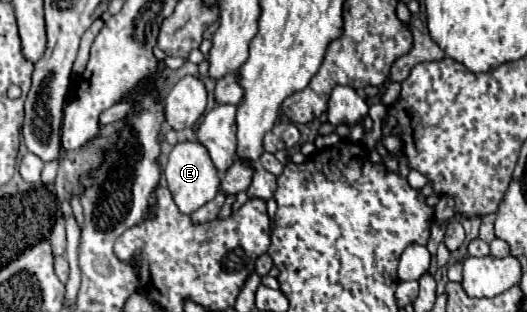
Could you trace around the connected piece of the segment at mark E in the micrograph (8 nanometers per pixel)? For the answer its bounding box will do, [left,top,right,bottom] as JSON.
[165,142,219,214]

